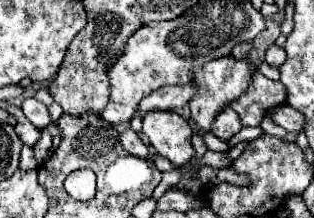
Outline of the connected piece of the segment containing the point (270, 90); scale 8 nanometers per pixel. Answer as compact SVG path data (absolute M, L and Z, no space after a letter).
M256 71L252 87L232 103L232 109L238 113L244 127L256 127L262 123L266 111L282 101L286 101L286 87Z

